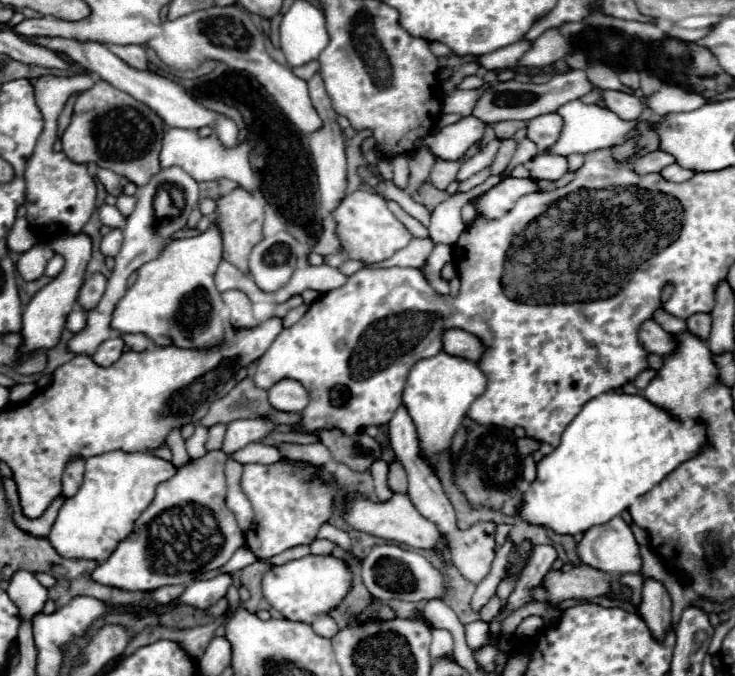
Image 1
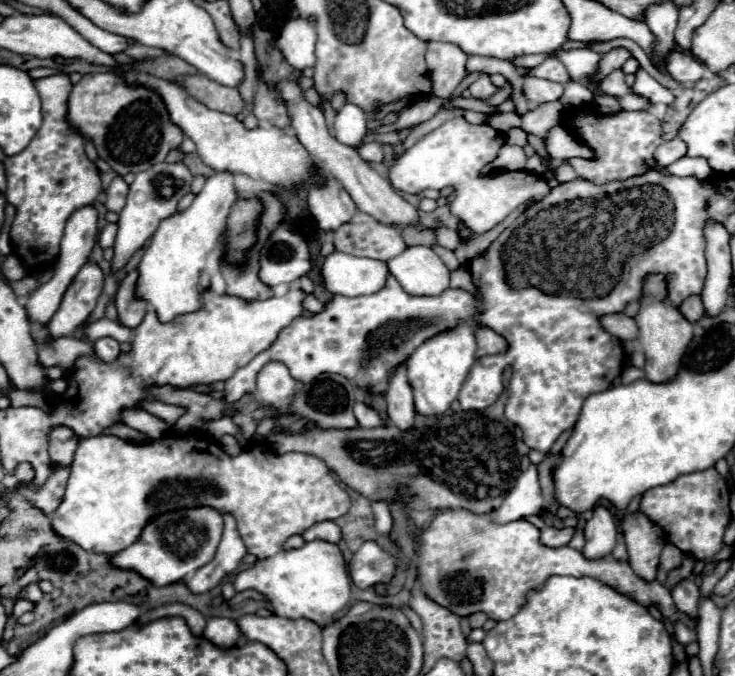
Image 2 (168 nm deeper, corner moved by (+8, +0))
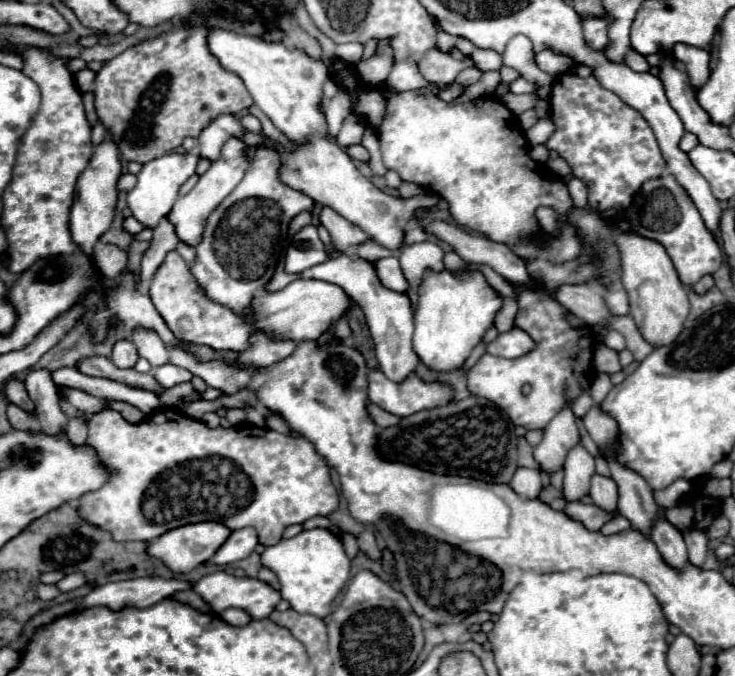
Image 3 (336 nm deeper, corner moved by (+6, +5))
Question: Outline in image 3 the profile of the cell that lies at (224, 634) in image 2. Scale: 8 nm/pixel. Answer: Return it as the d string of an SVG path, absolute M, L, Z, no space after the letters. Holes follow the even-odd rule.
M228 608L220 614L220 618L224 622L228 622L230 626L246 626L250 622L250 616L244 612L244 610L238 610L238 608Z

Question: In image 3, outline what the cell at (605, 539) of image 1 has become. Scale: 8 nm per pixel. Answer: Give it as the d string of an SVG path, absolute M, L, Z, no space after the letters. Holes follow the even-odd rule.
M594 474L592 484L590 484L590 498L592 498L592 504L598 506L600 510L606 510L606 512L616 510L618 490L616 490L614 480Z

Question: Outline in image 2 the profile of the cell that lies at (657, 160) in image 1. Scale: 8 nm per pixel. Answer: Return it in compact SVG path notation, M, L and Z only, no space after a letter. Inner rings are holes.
M672 139L672 141L664 141L658 149L656 149L656 161L660 167L666 167L670 163L674 163L676 159L686 155L686 143L682 139Z

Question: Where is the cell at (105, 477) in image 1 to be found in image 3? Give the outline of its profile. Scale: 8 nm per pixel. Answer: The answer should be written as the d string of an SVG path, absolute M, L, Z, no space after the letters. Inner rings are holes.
M162 408L158 410L156 414L152 414L148 420L140 422L140 424L128 424L116 410L106 410L106 412L100 412L100 414L94 414L88 422L88 440L86 444L96 452L96 456L100 458L100 462L108 468L110 472L110 478L104 482L102 488L90 492L90 494L84 494L78 502L78 514L82 514L82 518L86 518L86 522L94 522L94 526L102 526L102 530L110 530L112 538L116 542L128 542L128 540L154 540L158 538L160 534L172 530L172 528L178 528L178 526L184 526L184 524L192 524L192 522L206 522L206 520L212 520L212 522L222 522L224 526L228 526L230 530L238 530L238 528L254 528L258 532L258 540L260 544L264 546L274 546L282 540L282 530L286 530L288 526L292 524L302 524L306 522L308 518L314 518L314 516L328 516L332 512L338 510L338 504L340 504L340 496L338 496L338 490L334 488L332 480L330 480L330 466L328 462L314 450L314 444L308 442L306 438L292 438L292 436L286 436L286 434L278 434L274 430L268 430L268 428L258 428L258 426L236 426L236 428L230 428L230 430L224 430L224 428L208 428L204 422L200 420L194 420L194 418L188 418L186 414L180 414L180 410L176 408ZM220 470L232 470L230 476L222 478L220 476Z

